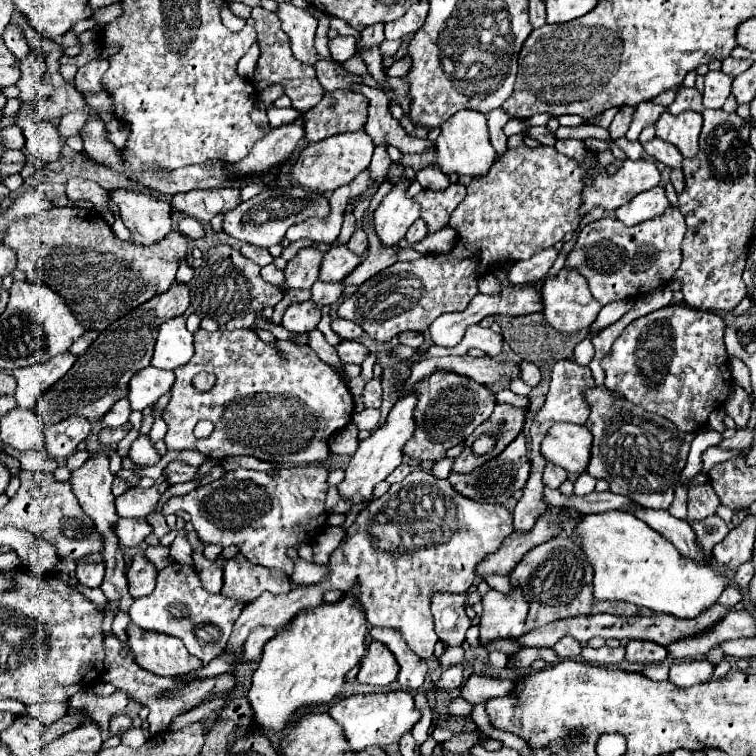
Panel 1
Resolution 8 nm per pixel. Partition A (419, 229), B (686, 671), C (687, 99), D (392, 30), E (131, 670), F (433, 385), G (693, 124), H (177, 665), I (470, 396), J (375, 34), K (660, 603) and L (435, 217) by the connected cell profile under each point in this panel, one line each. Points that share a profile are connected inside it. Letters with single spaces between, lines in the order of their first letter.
A
B
C
D
E
F I
G
H
J
K
L

